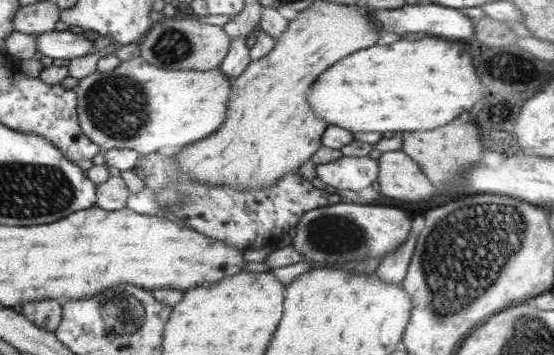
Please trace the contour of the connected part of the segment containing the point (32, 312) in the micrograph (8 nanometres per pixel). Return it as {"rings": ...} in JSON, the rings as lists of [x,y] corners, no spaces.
{"rings":[[[57,299],[30,301],[23,303],[17,309],[34,325],[49,332],[56,331],[60,321],[62,321],[62,301]]]}

